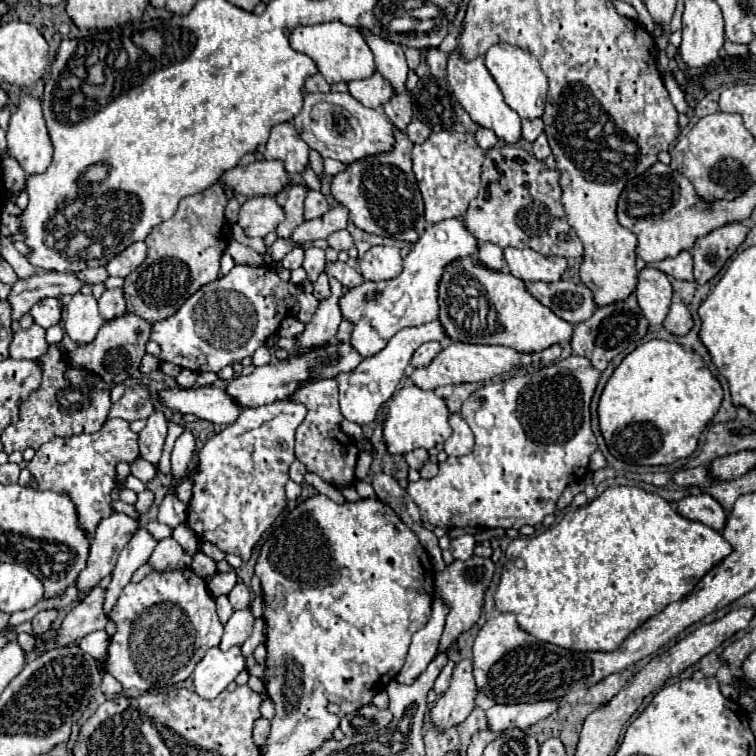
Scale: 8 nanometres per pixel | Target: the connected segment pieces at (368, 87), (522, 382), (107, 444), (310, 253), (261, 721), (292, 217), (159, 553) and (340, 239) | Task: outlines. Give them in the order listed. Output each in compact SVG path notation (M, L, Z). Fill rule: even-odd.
M374 73L368 79L350 81L348 93L366 107L380 107L394 95L392 85L380 73Z
M572 353L570 357L558 361L558 363L550 365L550 367L540 369L536 375L510 377L506 381L498 379L498 381L492 381L492 383L484 385L476 393L472 393L472 397L466 399L464 405L462 405L462 417L466 419L466 423L472 427L472 431L476 435L474 451L470 455L464 455L464 457L448 457L444 463L440 463L440 471L438 471L436 477L410 481L408 487L406 487L408 495L412 497L412 501L420 509L422 521L428 521L434 527L442 527L442 529L450 529L450 527L458 527L458 529L464 529L464 527L502 527L502 529L510 529L510 527L514 527L514 529L520 529L522 525L538 525L538 523L542 523L542 519L546 515L556 511L556 501L562 495L562 491L566 489L566 485L572 483L574 479L580 479L580 477L586 475L590 455L596 451L596 437L594 437L594 433L590 429L590 399L594 395L598 379L600 379L600 373L598 373L598 369L594 369L594 365L590 365L590 359L578 357L578 355Z
M110 419L98 433L92 435L54 437L52 441L46 441L46 445L42 445L28 463L32 477L38 481L38 489L70 493L80 517L80 525L90 535L94 533L98 523L112 513L110 491L116 479L116 465L120 461L132 463L140 455L138 433L132 433L128 425L128 421Z
M318 247L304 249L304 263L302 263L302 267L306 269L310 281L318 279L318 275L324 271L324 265L326 265L324 249L318 249Z
M258 717L258 721L254 723L254 743L262 747L268 739L268 733L270 733L270 721L264 717Z
M288 185L276 195L276 201L282 205L282 209L286 213L286 219L276 227L276 235L280 239L290 237L292 231L304 221L302 213L304 213L306 193L308 193L306 185Z
M160 539L158 545L154 547L154 553L148 559L150 567L154 571L174 571L174 569L186 569L192 563L192 557L184 553L184 549L172 539Z
M336 231L326 241L334 251L348 251L352 247L352 237L348 231Z

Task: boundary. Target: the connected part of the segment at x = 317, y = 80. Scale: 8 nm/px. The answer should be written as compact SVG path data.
M320 73L312 75L312 77L306 81L304 89L306 89L308 93L330 93L330 85L326 83L326 79L324 79Z

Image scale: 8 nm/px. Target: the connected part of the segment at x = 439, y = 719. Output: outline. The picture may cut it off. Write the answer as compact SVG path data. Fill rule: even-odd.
M472 661L456 663L448 691L430 707L432 725L442 731L460 725L474 709L476 697L478 687L472 677Z

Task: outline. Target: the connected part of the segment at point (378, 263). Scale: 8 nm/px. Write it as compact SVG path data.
M378 245L368 249L360 259L360 273L368 281L382 281L394 279L402 271L402 255L398 247Z

